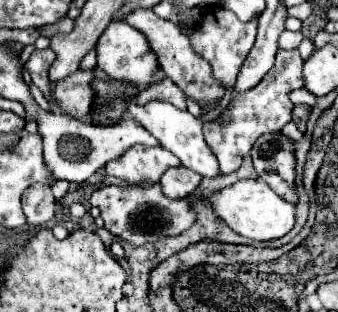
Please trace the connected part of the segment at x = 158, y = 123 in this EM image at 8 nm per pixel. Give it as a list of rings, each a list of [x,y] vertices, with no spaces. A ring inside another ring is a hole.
[[[227,97],[222,99],[221,107],[218,112],[214,110],[203,114],[200,118],[194,118],[190,112],[182,112],[178,108],[174,108],[172,104],[168,102],[150,102],[146,106],[136,106],[136,104],[128,104],[128,114],[140,122],[154,138],[160,140],[160,144],[170,150],[180,162],[182,166],[190,168],[192,172],[200,174],[200,176],[206,176],[206,178],[216,178],[220,176],[220,168],[218,168],[218,162],[216,162],[216,156],[212,154],[212,150],[208,148],[208,144],[204,142],[204,136],[202,136],[202,124],[208,122],[208,120],[214,120],[219,117],[222,110],[228,105]]]

